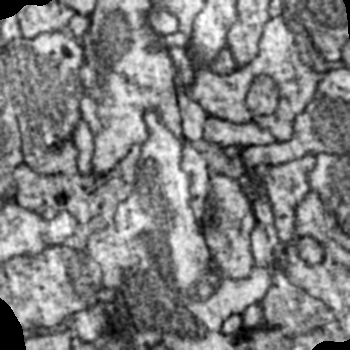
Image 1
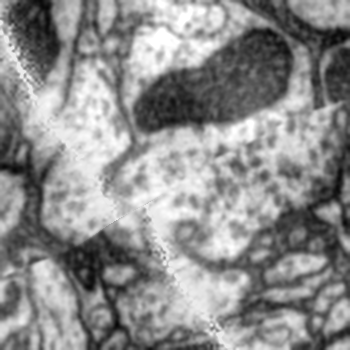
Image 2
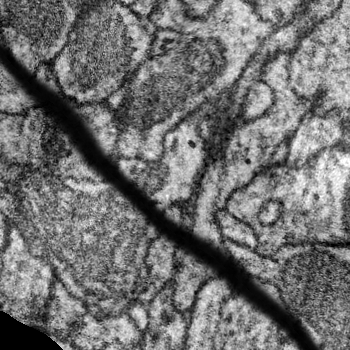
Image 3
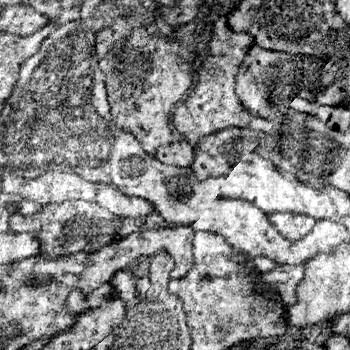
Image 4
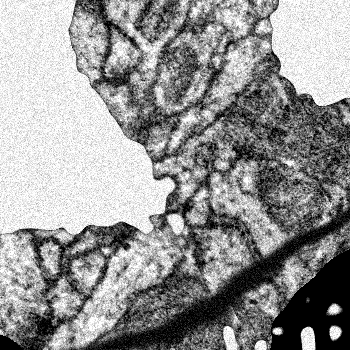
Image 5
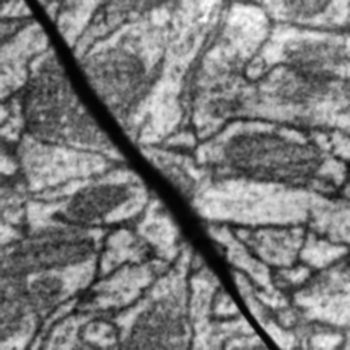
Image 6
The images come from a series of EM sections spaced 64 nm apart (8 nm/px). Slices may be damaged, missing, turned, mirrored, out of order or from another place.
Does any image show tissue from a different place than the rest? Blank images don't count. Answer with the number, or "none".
2

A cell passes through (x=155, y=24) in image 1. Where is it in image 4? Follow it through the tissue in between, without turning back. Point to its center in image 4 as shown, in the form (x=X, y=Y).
(x=295, y=227)

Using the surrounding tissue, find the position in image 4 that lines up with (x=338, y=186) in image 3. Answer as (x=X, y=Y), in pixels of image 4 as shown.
(x=250, y=331)

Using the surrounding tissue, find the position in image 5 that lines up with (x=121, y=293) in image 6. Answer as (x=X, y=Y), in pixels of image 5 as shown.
(x=86, y=30)

